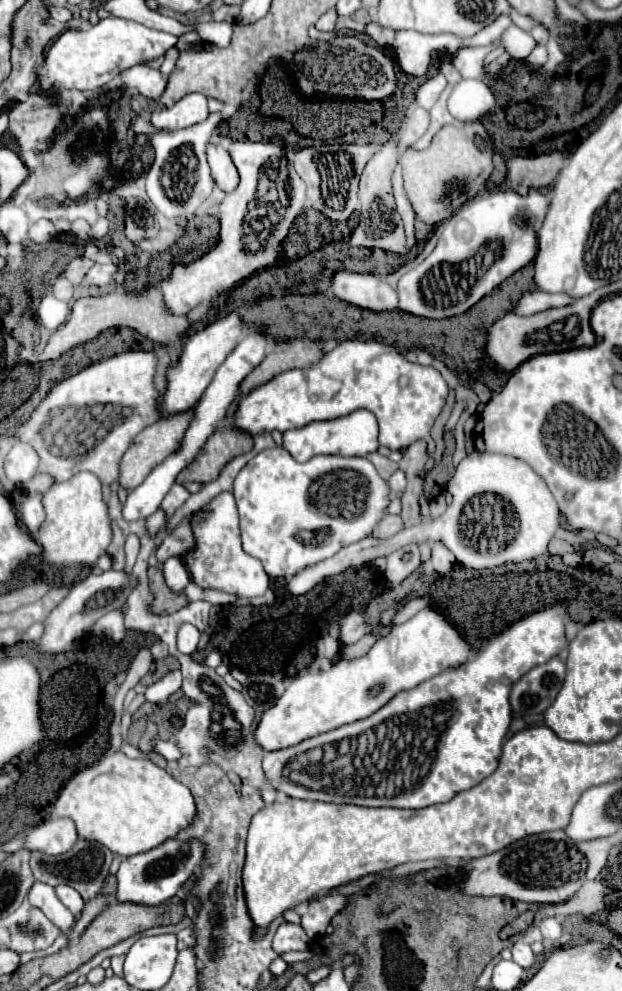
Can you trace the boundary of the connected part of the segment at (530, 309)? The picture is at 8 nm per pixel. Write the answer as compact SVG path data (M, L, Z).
M534 290L534 292L522 294L522 298L518 300L518 304L514 308L514 314L518 314L518 316L532 316L532 314L538 314L538 312L548 310L548 308L566 306L570 302L574 302L574 298L570 298L566 294L546 294L546 292Z

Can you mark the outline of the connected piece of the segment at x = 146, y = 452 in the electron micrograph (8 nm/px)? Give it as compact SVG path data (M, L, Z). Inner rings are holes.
M178 414L178 418L162 418L156 424L142 430L124 452L120 460L120 488L134 488L150 470L178 446L182 430L186 430L186 418L190 414Z

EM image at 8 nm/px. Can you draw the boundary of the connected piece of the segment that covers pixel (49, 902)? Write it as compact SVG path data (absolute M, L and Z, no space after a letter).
M36 882L30 888L28 898L30 898L30 904L40 908L48 916L48 920L58 926L60 932L68 932L74 926L74 914L70 910L66 910L66 906L58 900L52 886Z

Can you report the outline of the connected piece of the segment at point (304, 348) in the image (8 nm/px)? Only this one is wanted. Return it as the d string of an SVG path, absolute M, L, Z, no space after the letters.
M292 340L292 342L278 342L272 352L246 376L246 382L242 382L240 394L250 392L254 386L260 386L262 382L268 382L274 378L274 374L286 372L290 368L302 368L312 366L322 358L322 352L318 348L318 342L312 340Z

